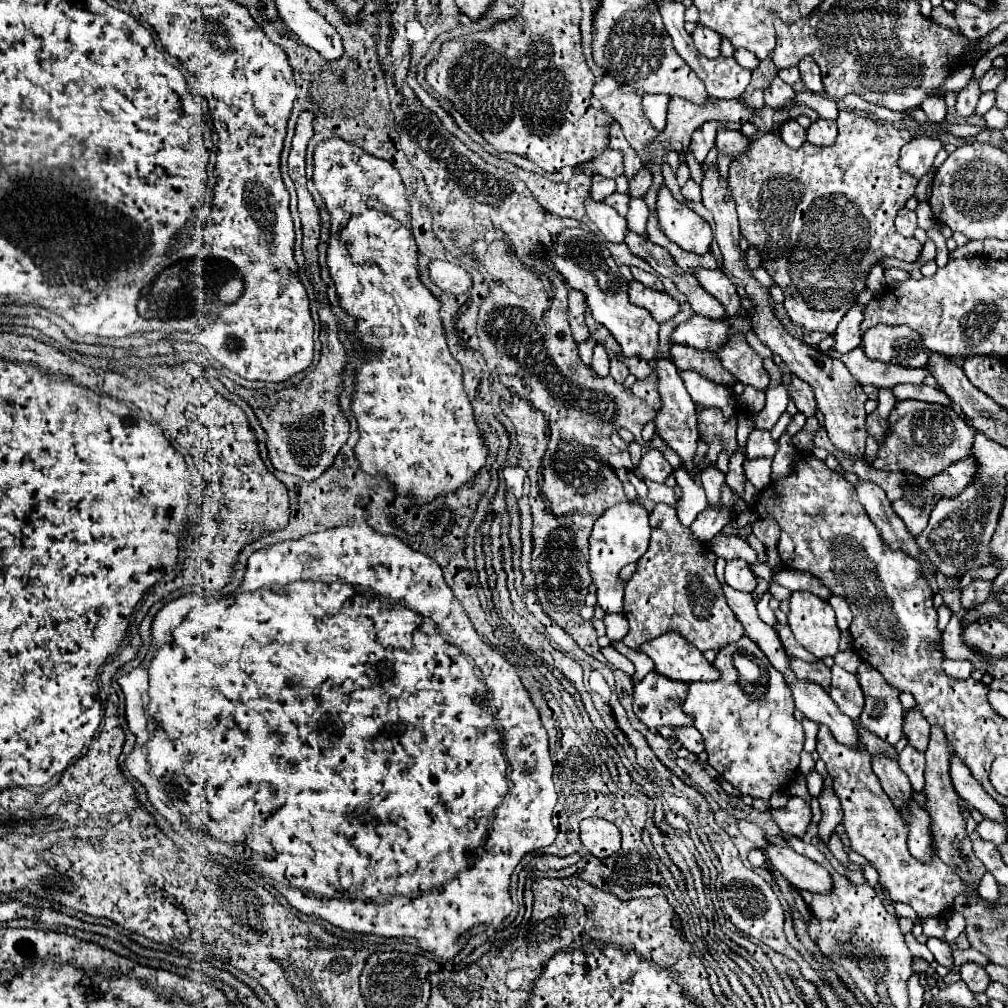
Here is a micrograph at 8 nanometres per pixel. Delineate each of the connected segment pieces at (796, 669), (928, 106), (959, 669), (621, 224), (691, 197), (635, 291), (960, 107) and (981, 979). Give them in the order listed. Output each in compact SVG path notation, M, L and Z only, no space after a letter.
M791 657L789 659L789 667L793 669L793 673L795 673L797 679L805 679L805 681L817 683L825 691L831 689L831 671L829 671L829 667L823 661L807 663L807 661L801 661L797 657Z
M933 97L933 99L925 99L925 103L921 103L921 109L925 111L927 119L933 121L933 123L943 121L945 115L947 115L945 101L943 101L943 99L937 99L937 97Z
M943 659L941 667L943 667L943 671L949 677L957 677L957 679L967 679L973 673L973 665L969 661L949 661L949 659Z
M589 197L585 199L587 203L587 215L593 221L593 225L601 231L601 235L609 243L623 243L627 235L627 221L625 217L617 215L609 205L605 203L593 203Z
M689 179L683 187L681 187L681 195L685 197L685 201L701 201L701 187L693 181L693 179Z
M635 279L629 281L627 293L629 293L629 301L633 305L639 305L639 307L645 307L647 311L651 311L659 323L671 319L679 311L679 303L669 293L647 289Z
M971 81L959 95L957 95L957 105L955 111L959 117L969 117L975 113L977 101L979 101L981 91L977 91L977 81Z
M963 963L959 973L973 993L983 993L985 987L989 985L989 975L985 973L985 967L979 963Z

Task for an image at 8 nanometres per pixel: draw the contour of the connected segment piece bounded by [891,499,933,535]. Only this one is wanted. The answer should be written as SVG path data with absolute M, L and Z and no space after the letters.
M903 499L893 501L891 507L893 507L893 511L903 519L903 523L907 525L907 529L909 529L911 535L919 535L919 533L927 527L927 519L929 519L929 513L931 513L931 509L933 509L933 505L931 505L931 507L925 507L925 509L917 509L917 507L909 505L909 503L903 501Z

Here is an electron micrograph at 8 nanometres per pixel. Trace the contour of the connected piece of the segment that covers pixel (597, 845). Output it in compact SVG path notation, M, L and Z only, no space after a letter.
M589 817L581 823L581 843L595 857L611 857L621 849L621 831L605 819Z

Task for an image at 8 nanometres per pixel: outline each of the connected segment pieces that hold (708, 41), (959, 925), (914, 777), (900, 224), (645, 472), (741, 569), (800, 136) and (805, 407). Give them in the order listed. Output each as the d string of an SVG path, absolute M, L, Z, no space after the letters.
M697 25L697 29L691 33L691 37L693 37L695 49L697 49L699 55L708 59L714 59L720 55L721 39L715 31L711 31L703 25Z
M953 914L947 922L947 930L945 932L945 938L948 943L952 943L960 933L965 930L966 923L965 919L961 914Z
M907 745L907 747L899 753L899 767L901 767L901 771L909 777L913 789L915 789L917 793L921 793L923 783L925 783L925 779L923 779L925 755L923 755L921 751L917 751L915 747Z
M901 209L895 217L895 227L903 237L913 237L913 231L917 229L917 215L915 211Z
M655 449L647 451L647 453L641 457L639 465L635 467L635 473L639 473L645 481L655 481L655 483L663 483L665 477L667 477L671 471L673 471L673 467L671 467L671 465L667 463L667 459L665 459L659 451L655 451Z
M743 559L727 561L727 567L725 567L725 583L729 587L733 587L737 591L745 591L745 593L753 593L755 591L755 585L757 585L751 567Z
M789 119L779 127L779 137L789 147L801 147L805 143L805 129L795 119Z
M793 377L791 385L789 385L789 395L795 399L797 409L805 415L805 417L815 417L817 411L817 403L815 403L815 395L809 383Z

